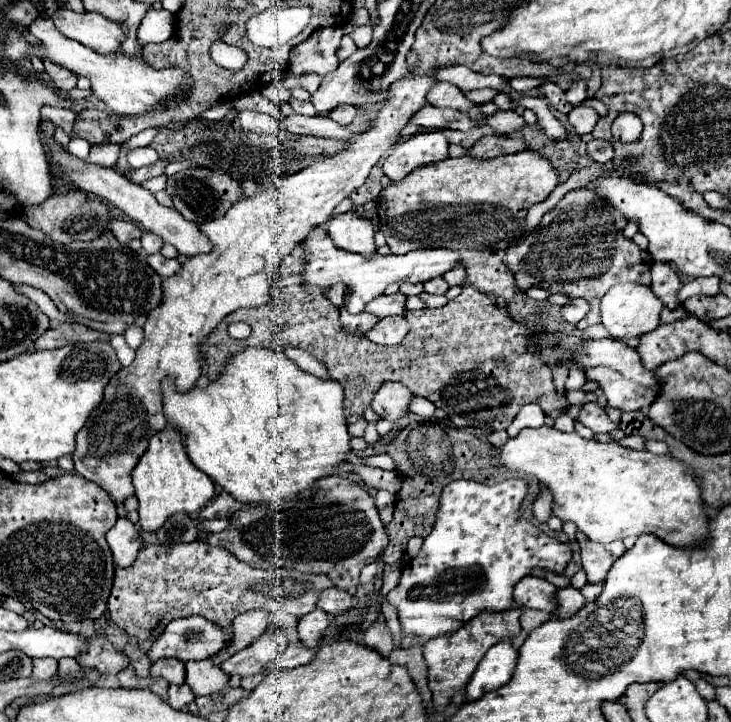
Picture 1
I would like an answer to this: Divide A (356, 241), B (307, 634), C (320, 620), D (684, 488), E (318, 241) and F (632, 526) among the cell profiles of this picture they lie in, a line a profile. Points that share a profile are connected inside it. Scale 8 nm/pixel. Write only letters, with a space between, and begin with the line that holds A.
A
B C
D F
E

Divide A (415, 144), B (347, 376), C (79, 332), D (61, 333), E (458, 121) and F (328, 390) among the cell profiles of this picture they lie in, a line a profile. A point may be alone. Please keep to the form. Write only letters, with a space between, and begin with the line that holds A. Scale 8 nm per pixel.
A
B
C D
E
F

